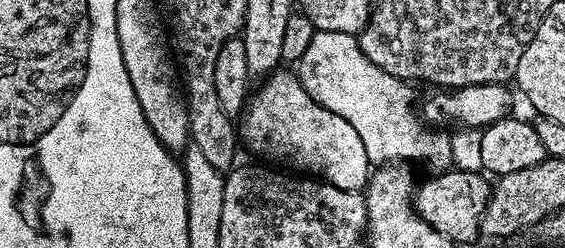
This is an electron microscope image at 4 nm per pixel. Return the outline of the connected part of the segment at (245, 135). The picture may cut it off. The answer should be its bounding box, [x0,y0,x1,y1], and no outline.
[238,67,370,193]

